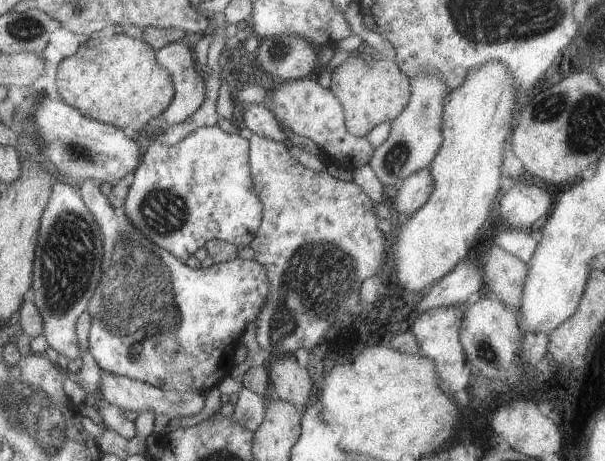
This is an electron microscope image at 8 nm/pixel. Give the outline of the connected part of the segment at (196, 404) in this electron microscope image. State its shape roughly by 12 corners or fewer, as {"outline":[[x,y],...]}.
{"outline":[[105,373],[103,401],[125,411],[166,415],[173,424],[203,409],[204,392],[165,391]]}

